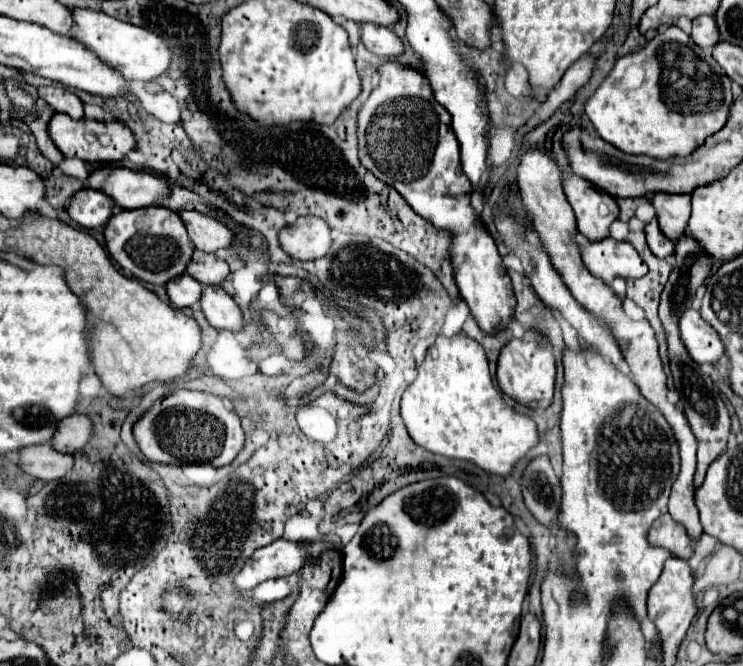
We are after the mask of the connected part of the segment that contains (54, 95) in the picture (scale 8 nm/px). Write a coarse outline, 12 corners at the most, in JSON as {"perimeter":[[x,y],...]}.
{"perimeter":[[39,87],[57,113],[83,119],[83,101],[65,87]]}

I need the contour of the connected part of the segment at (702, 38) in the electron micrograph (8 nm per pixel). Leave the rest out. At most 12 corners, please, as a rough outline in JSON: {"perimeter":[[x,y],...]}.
{"perimeter":[[715,17],[693,19],[691,39],[701,49],[719,43]]}

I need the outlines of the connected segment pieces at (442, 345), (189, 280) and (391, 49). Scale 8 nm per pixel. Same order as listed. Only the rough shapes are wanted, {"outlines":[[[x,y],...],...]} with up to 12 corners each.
{"outlines":[[[437,335],[403,393],[427,451],[509,475],[539,441],[483,347]],[[185,273],[167,283],[167,297],[179,309],[193,307],[201,283]],[[361,23],[361,41],[379,57],[399,57],[403,41],[391,27]]]}

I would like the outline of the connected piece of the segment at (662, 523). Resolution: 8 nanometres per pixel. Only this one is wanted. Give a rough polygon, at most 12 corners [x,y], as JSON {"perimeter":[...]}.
{"perimeter":[[669,513],[651,525],[649,545],[663,547],[679,559],[693,555],[685,527]]}

